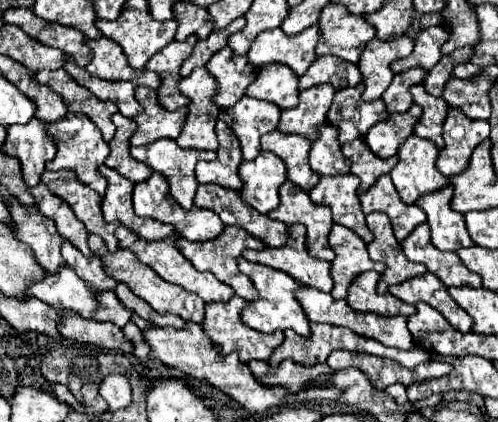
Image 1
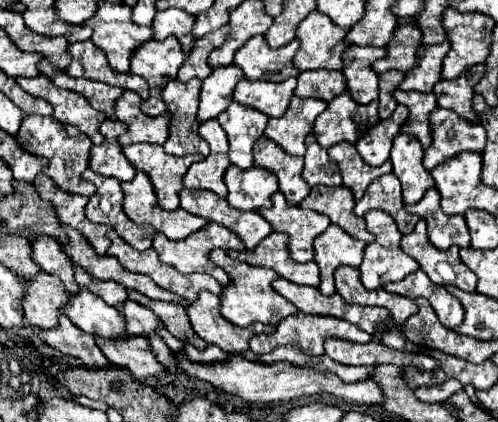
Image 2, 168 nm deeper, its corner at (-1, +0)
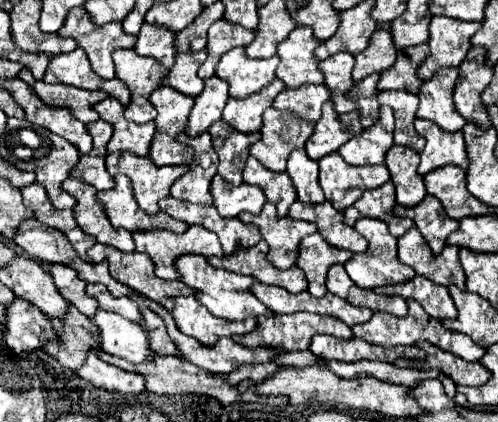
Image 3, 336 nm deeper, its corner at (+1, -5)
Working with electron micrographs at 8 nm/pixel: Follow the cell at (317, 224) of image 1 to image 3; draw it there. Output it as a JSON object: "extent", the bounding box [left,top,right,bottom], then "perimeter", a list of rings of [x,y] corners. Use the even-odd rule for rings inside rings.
{"extent":[238,202,316,268],"perimeter":[[[266,202],[260,214],[240,214],[238,216],[244,222],[256,224],[262,232],[262,238],[268,242],[270,252],[268,260],[276,268],[292,268],[296,266],[296,256],[300,248],[300,240],[308,234],[316,232],[316,224],[294,220],[290,216],[280,218],[276,214],[276,206],[272,202]]]}

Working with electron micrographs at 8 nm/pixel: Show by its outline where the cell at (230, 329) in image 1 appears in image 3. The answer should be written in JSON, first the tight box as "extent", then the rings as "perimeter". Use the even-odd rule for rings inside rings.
{"extent":[172,296,258,346],"perimeter":[[[180,296],[174,302],[176,306],[172,310],[172,316],[180,332],[196,338],[204,346],[214,346],[224,336],[230,338],[234,334],[248,334],[258,324],[254,318],[244,322],[228,322],[216,318],[196,300],[196,296]]]}

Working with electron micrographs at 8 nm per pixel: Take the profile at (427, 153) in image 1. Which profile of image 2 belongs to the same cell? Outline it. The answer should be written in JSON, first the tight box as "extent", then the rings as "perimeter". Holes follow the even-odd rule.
{"extent":[390,135,434,203],"perimeter":[[[396,135],[390,161],[394,165],[394,173],[402,183],[402,199],[404,203],[418,203],[434,185],[430,173],[422,167],[424,149],[418,139],[410,139],[408,135]]]}

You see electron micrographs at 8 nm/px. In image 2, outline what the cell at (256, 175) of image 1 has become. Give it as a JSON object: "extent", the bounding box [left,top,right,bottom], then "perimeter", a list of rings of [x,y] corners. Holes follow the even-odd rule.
{"extent":[224,165,278,211],"perimeter":[[[230,165],[224,173],[224,183],[228,187],[228,205],[242,211],[270,207],[270,195],[278,191],[278,179],[268,171],[258,171],[258,167],[242,171]]]}

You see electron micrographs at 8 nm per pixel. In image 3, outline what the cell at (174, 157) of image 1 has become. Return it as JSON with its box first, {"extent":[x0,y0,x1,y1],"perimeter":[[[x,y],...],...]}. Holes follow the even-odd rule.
{"extent":[106,152,188,214],"perimeter":[[[114,152],[114,154],[106,156],[106,170],[112,176],[126,174],[134,184],[134,194],[136,194],[140,208],[146,214],[156,214],[156,212],[160,212],[158,202],[170,194],[170,186],[180,176],[184,176],[184,172],[188,172],[188,166],[156,166],[156,164],[152,164],[152,160],[148,160],[148,156],[132,156],[132,152]]]}

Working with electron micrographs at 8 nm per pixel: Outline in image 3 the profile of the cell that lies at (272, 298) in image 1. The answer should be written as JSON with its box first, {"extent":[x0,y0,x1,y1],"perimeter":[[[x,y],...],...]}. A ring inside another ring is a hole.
{"extent":[176,254,274,322],"perimeter":[[[184,254],[176,260],[176,268],[182,276],[182,282],[186,282],[190,288],[200,290],[196,296],[200,304],[204,304],[216,318],[224,318],[230,322],[238,320],[248,320],[248,318],[258,318],[258,316],[274,316],[270,308],[266,308],[254,294],[252,294],[252,284],[258,280],[252,280],[252,276],[240,276],[236,272],[226,272],[220,268],[212,268],[204,256],[198,254]]]}

